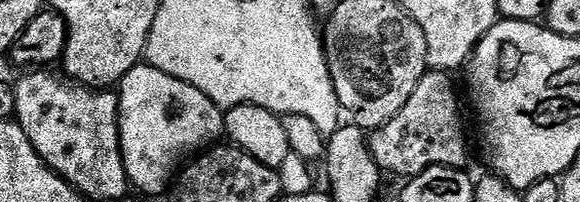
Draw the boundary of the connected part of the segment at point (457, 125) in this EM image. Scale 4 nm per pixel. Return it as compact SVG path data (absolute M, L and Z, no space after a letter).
M429 70L424 73L422 82L410 94L410 102L386 122L386 126L375 129L371 133L368 145L372 151L372 157L376 165L380 167L381 173L393 172L396 176L411 178L422 174L427 168L459 168L465 167L468 160L468 136L464 133L464 116L460 113L460 96L452 85L453 77L447 72Z

